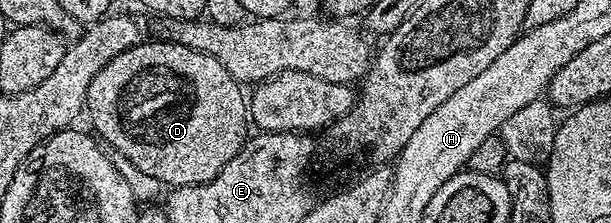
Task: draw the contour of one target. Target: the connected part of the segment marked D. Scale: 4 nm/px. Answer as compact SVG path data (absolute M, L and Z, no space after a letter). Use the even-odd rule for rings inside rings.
M144 39L130 47L130 51L114 55L90 83L86 117L96 128L95 136L109 150L130 159L135 167L154 176L164 187L201 185L214 179L238 155L250 136L248 102L240 82L232 78L214 55L194 51L177 41Z

